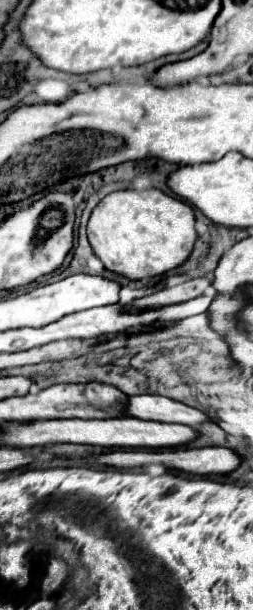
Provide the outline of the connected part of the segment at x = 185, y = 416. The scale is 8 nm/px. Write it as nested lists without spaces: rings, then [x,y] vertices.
[[[143,394],[143,396],[129,398],[127,416],[157,420],[157,422],[177,422],[187,426],[199,426],[211,420],[209,416],[205,416],[205,412],[193,406],[187,406],[167,396],[157,396],[157,394]]]

